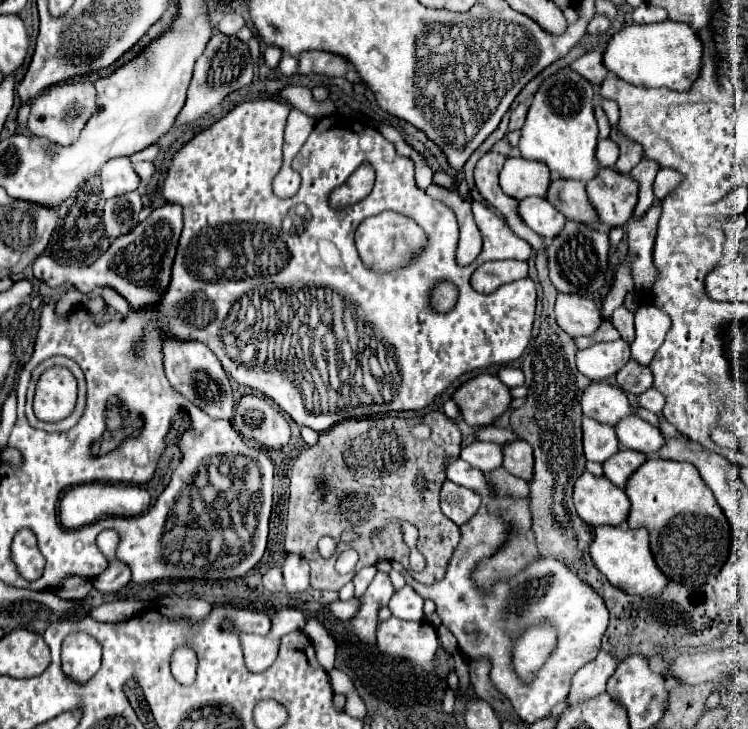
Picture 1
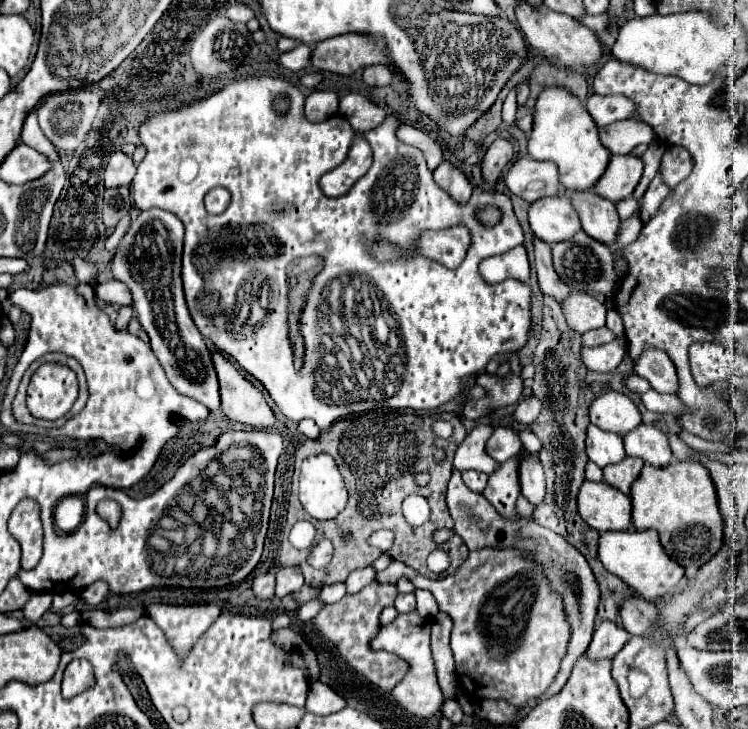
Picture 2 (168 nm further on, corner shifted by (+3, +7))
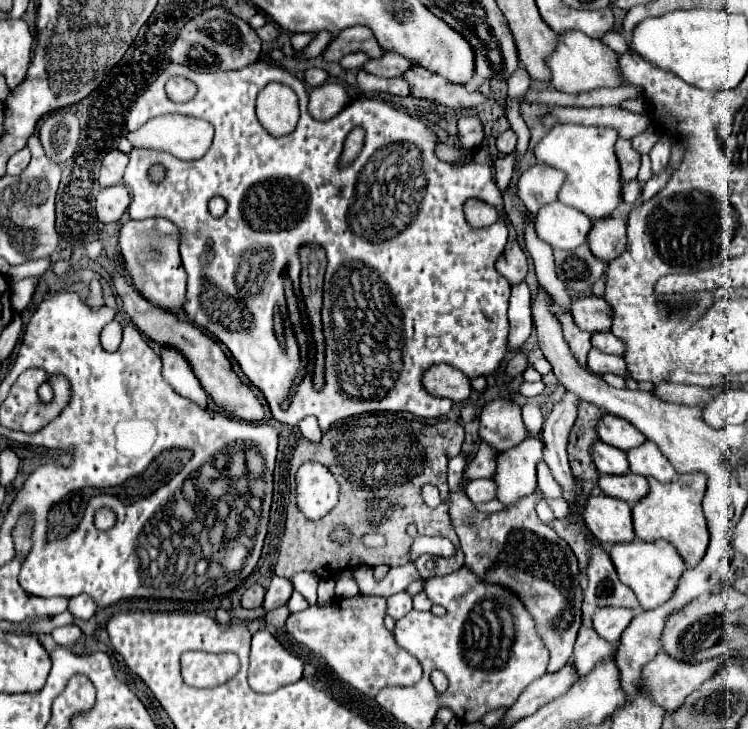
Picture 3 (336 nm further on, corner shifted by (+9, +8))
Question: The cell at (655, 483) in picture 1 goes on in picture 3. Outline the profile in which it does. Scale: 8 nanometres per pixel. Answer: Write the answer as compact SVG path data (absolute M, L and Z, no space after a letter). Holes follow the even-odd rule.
M677 476L673 484L657 484L657 480L649 480L649 496L633 508L633 526L635 536L643 542L653 540L667 540L671 542L681 558L685 560L687 568L695 568L701 562L701 556L705 556L707 544L709 544L709 530L707 520L703 516L703 496L705 496L705 476Z

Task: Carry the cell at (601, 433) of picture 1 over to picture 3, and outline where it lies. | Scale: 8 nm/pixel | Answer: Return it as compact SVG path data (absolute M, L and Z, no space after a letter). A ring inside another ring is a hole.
M597 442L593 446L593 460L597 464L597 470L601 474L613 474L613 476L625 476L629 474L629 462L627 462L627 454L617 450L617 448L609 448L601 442Z

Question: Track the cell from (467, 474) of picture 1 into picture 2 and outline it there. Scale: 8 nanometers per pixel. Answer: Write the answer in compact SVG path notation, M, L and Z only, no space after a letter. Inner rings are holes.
M461 471L461 475L463 475L465 485L471 491L475 491L475 493L481 493L485 489L485 485L487 485L487 475L485 473L479 473L479 471Z

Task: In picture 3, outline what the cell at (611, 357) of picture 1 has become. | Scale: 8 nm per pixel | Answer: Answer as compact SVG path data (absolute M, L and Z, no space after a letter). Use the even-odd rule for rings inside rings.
M591 348L589 356L587 356L587 368L595 374L617 374L617 376L623 376L627 378L629 372L627 372L627 366L625 366L625 360L623 358L617 358L617 356L611 356L611 354L605 354L597 348Z

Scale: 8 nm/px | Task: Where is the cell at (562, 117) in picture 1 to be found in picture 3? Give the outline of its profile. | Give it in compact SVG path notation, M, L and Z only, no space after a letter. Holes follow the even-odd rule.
M557 124L535 148L535 156L539 162L559 168L567 174L567 180L559 192L559 200L571 208L577 208L593 222L611 218L623 202L621 168L613 150L617 136L619 132L609 126Z

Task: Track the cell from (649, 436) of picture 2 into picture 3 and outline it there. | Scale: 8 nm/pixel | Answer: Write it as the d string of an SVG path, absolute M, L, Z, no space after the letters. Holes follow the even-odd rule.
M647 440L641 448L633 448L633 452L627 452L627 458L631 464L631 472L643 478L655 478L661 484L669 484L679 476L673 464L651 440Z

